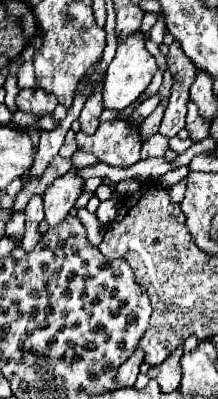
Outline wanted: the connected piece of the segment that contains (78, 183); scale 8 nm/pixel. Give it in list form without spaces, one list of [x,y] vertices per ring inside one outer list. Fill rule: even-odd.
[[[66,172],[64,176],[56,178],[44,192],[44,212],[46,212],[46,222],[48,228],[56,226],[62,222],[68,212],[72,210],[76,198],[82,192],[84,180],[80,180],[74,172]]]

